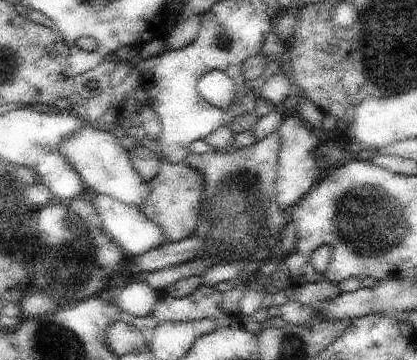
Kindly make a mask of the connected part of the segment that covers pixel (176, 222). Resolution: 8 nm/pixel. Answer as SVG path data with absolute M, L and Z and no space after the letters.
M166 160L162 161L161 171L157 173L157 177L148 183L149 197L138 209L145 217L149 217L153 223L159 225L163 235L167 233L165 244L181 242L194 235L193 231L199 225L199 213L203 207L205 195L203 183L205 183L203 173L199 173L197 169L184 162L173 164Z

